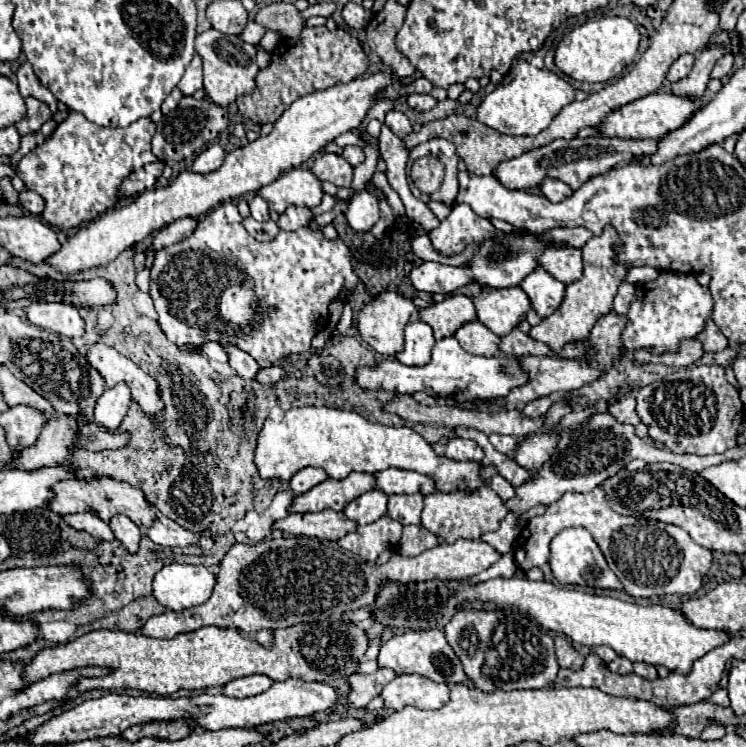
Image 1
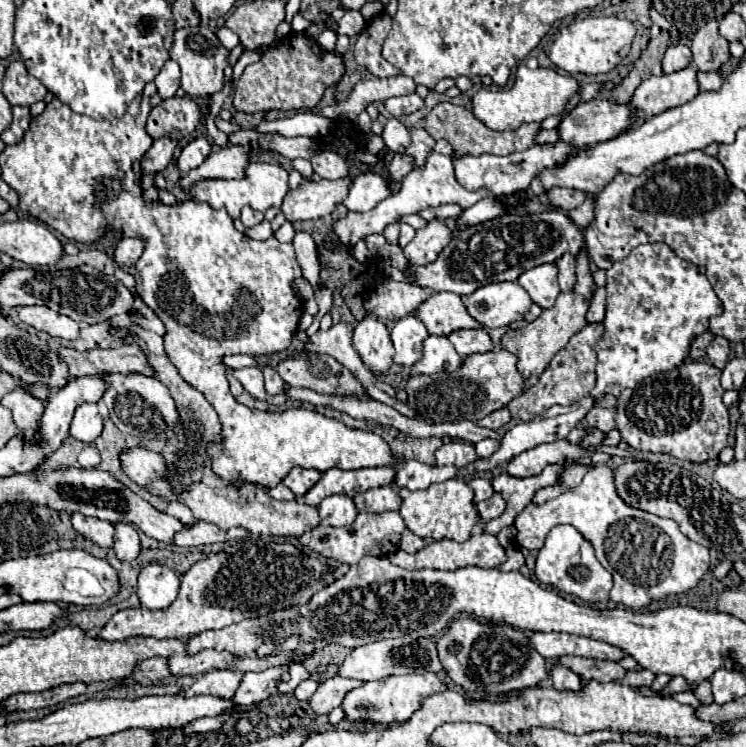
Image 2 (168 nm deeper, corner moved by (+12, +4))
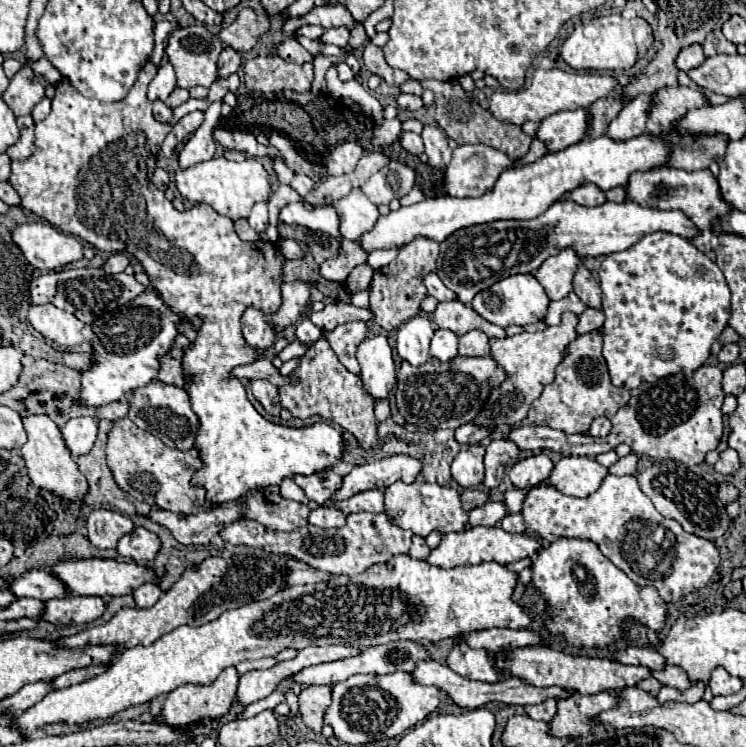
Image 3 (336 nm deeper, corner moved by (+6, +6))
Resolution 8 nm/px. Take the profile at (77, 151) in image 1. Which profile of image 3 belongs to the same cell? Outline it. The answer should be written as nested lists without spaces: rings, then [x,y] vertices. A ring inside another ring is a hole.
[[[146,61],[146,65],[142,65],[142,69],[138,71],[138,81],[132,85],[130,93],[122,101],[114,101],[110,105],[102,105],[100,101],[82,97],[66,79],[56,83],[52,111],[44,121],[36,123],[36,153],[22,163],[12,163],[10,185],[20,195],[20,205],[24,209],[46,219],[60,231],[78,235],[100,251],[128,253],[136,257],[144,265],[146,275],[150,277],[150,289],[160,291],[164,303],[170,305],[176,313],[186,317],[204,315],[206,321],[198,331],[198,339],[184,353],[184,371],[190,373],[188,395],[192,411],[200,417],[200,433],[196,437],[194,449],[198,451],[202,467],[194,471],[192,485],[206,489],[206,503],[202,505],[202,509],[210,509],[216,503],[220,505],[236,501],[248,495],[252,489],[280,485],[286,477],[318,473],[340,461],[344,443],[342,433],[336,431],[330,423],[314,423],[310,427],[292,429],[264,419],[248,401],[242,383],[228,377],[234,367],[252,363],[256,359],[254,349],[242,337],[240,315],[250,305],[256,305],[266,313],[272,313],[280,307],[280,269],[284,257],[276,251],[272,243],[266,243],[264,255],[258,249],[258,243],[242,241],[234,231],[234,223],[228,217],[218,215],[210,205],[194,205],[192,209],[180,213],[172,207],[164,193],[154,187],[152,173],[156,169],[156,155],[172,125],[190,111],[206,111],[210,103],[222,101],[226,91],[236,91],[240,87],[238,73],[230,75],[228,79],[218,79],[214,81],[214,85],[208,87],[206,99],[188,99],[174,109],[174,121],[170,125],[162,125],[154,119],[152,103],[146,97],[146,87],[156,75],[156,71],[156,65],[152,61]]]

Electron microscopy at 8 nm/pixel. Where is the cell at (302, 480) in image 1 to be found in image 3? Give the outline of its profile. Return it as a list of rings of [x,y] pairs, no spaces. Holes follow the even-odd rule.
[[[320,471],[314,475],[296,475],[294,481],[306,491],[308,499],[318,505],[326,505],[332,499],[332,495],[338,491],[338,485],[342,485],[342,477],[334,471]]]

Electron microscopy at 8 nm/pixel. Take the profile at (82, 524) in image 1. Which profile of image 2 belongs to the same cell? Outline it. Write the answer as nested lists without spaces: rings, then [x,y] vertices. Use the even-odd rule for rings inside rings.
[[[72,513],[72,525],[80,535],[92,539],[96,545],[112,547],[112,535],[114,535],[112,523],[100,521],[96,517],[84,517],[80,513]]]

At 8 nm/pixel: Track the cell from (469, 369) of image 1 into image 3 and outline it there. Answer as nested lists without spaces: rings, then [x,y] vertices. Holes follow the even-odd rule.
[[[436,329],[430,343],[430,355],[440,361],[454,359],[458,355],[458,337],[448,329]]]

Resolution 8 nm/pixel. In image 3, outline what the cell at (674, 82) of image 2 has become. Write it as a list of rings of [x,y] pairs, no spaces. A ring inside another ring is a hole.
[[[638,95],[636,99],[626,103],[622,111],[618,113],[618,117],[610,123],[606,135],[614,141],[626,141],[626,139],[642,135],[650,105],[652,105],[650,95]]]

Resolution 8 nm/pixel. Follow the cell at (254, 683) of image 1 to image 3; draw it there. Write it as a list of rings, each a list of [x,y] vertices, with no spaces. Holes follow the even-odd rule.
[[[226,667],[212,685],[206,685],[206,687],[200,687],[200,685],[180,685],[178,689],[168,693],[156,723],[170,725],[174,729],[190,729],[190,725],[196,725],[198,721],[222,719],[230,711],[230,707],[232,707],[232,701],[236,697],[236,689],[238,689],[238,673],[236,673],[234,667]]]

